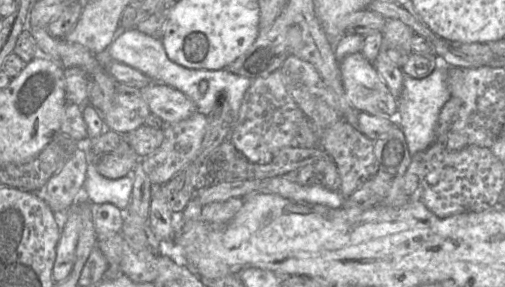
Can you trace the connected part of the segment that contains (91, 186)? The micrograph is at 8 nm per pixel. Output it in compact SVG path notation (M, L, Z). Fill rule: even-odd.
M88 154L88 166L83 191L86 191L89 202L93 205L112 203L119 209L126 210L133 190L133 170L126 176L109 179L98 172L96 168L98 159Z

